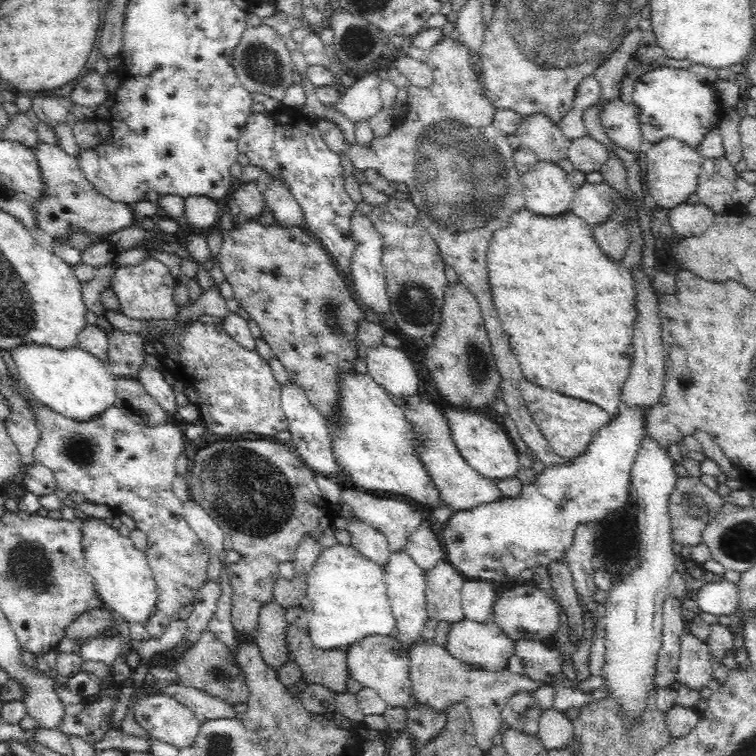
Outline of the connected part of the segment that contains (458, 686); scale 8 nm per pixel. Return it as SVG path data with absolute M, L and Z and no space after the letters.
M432 641L418 643L420 645L409 652L409 679L414 704L426 707L426 711L432 711L434 715L444 715L455 704L465 704L476 728L479 748L489 751L493 746L494 736L498 735L503 723L501 712L505 704L518 693L536 690L538 684L526 675L512 673L508 669L497 673L474 670L454 658L447 647L433 644Z

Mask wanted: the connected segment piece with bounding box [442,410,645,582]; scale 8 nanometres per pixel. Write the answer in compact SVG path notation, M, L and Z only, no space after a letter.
M624 411L617 419L611 420L600 434L594 437L589 446L589 453L582 458L574 459L573 464L561 467L546 467L535 483L525 485L520 498L481 504L476 508L452 512L442 530L444 542L444 561L451 564L457 573L466 580L506 582L508 578L520 576L522 570L532 568L536 564L549 566L552 560L562 556L566 548L572 544L577 523L602 518L606 508L622 506L629 496L628 475L634 452L638 448L638 440L645 432L645 420L638 411Z

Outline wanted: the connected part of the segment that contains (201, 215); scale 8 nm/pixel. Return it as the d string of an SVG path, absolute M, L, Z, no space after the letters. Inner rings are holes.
M189 196L184 200L183 219L195 229L216 224L222 214L222 206L207 196Z

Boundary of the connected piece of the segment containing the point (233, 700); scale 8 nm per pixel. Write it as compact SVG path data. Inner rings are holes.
M206 630L201 639L171 665L176 672L177 683L202 691L210 696L216 696L226 704L234 706L236 703L247 702L248 689L242 671L232 660L227 646L218 640L210 631Z

